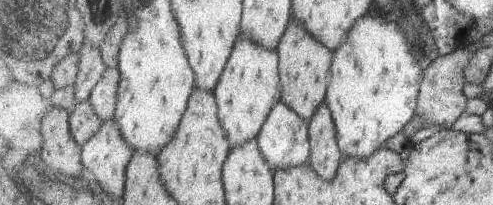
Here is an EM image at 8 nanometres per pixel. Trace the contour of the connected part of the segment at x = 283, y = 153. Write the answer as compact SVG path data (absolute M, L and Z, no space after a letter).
M279 100L269 114L263 129L258 135L261 153L264 158L272 165L273 173L278 169L301 165L309 159L312 145L310 139L310 122L302 118L289 104Z

